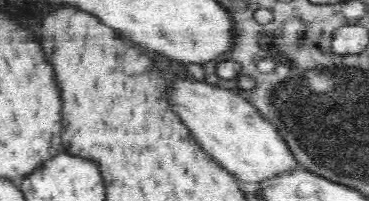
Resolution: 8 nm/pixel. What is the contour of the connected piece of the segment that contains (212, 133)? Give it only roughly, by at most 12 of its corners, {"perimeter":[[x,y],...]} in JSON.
{"perimeter":[[174,81],[173,107],[240,182],[302,170],[242,95]]}

